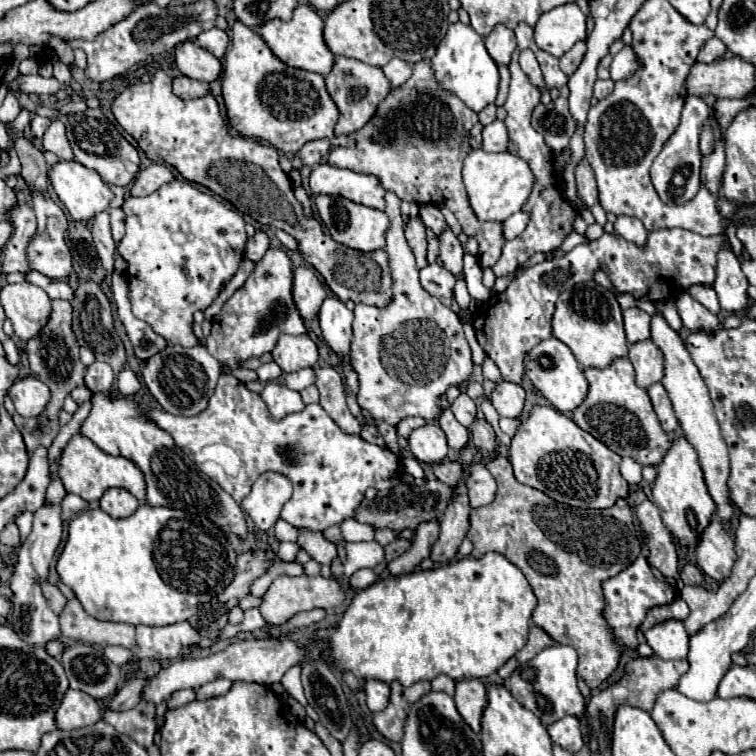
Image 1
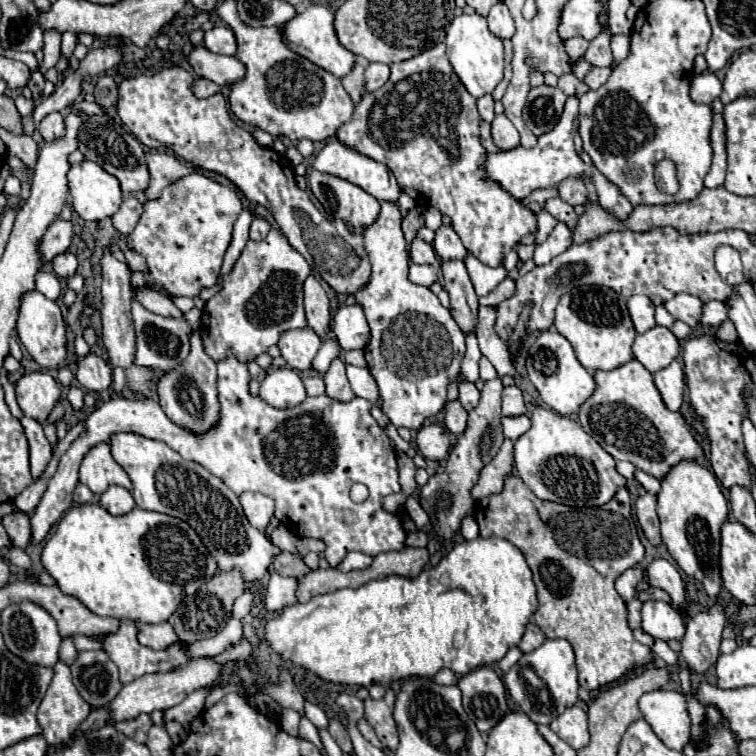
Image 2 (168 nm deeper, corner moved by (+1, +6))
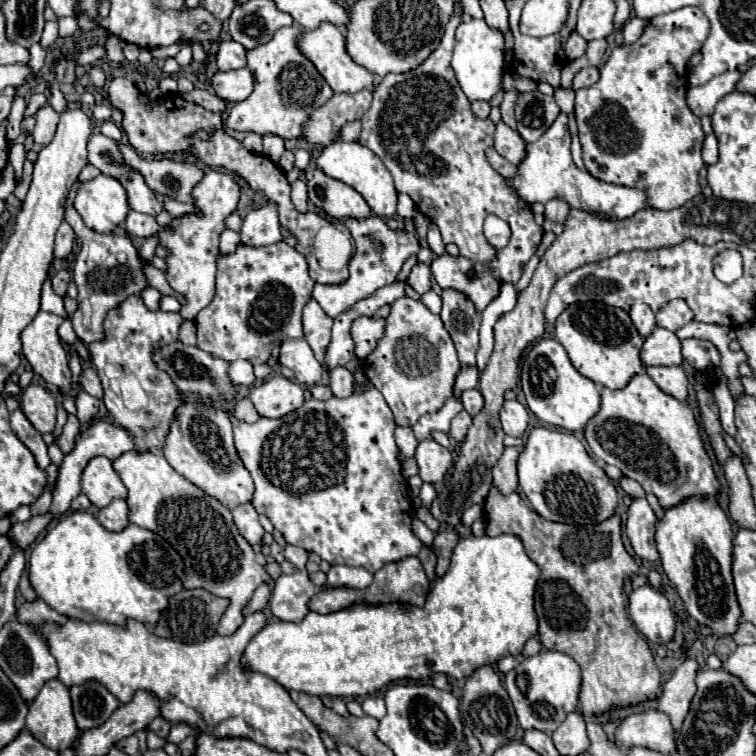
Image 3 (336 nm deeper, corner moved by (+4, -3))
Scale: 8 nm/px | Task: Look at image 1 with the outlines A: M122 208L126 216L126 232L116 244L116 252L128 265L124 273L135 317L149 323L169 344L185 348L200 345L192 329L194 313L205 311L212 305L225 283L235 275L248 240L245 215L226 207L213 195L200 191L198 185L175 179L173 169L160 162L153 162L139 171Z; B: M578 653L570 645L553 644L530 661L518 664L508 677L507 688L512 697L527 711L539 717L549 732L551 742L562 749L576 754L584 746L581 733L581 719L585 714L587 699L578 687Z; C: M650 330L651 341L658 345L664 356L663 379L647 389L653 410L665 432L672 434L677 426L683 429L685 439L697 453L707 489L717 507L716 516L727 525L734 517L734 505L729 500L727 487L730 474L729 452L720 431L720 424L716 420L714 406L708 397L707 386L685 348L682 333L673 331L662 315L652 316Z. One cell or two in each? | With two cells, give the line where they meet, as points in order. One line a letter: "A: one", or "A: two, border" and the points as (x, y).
A: two, border (175, 179), (170, 180), (144, 196), (129, 195)
B: two, border (580, 719), (567, 714), (545, 727)
C: two, border (660, 381), (666, 390), (679, 425)

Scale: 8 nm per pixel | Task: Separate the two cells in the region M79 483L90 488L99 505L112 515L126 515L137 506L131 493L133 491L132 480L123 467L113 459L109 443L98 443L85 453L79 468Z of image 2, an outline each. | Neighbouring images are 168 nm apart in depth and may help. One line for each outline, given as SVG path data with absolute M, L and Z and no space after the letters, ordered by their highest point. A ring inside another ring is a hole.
M103 442L94 445L85 453L79 468L79 483L90 488L96 498L112 485L120 485L133 491L128 473L113 459L109 443Z
M120 485L108 487L97 500L108 513L117 516L126 515L137 506L131 491Z

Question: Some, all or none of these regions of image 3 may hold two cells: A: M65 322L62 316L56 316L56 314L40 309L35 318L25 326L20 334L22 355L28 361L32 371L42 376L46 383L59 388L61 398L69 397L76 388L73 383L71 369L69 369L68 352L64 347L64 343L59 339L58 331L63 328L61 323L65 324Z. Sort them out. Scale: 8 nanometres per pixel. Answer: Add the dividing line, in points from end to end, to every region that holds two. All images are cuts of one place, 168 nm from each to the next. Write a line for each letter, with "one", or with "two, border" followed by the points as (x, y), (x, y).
A: one

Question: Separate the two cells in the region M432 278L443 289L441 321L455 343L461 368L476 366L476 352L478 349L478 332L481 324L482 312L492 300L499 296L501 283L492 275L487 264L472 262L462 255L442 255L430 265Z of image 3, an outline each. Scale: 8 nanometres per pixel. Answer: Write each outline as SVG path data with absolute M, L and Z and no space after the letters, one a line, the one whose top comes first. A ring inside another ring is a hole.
M442 255L430 265L432 278L443 290L461 292L482 313L499 296L501 283L487 264L472 262L462 255Z
M443 290L440 298L442 298L441 321L455 343L461 368L476 366L482 313L476 312L473 303L457 290Z

